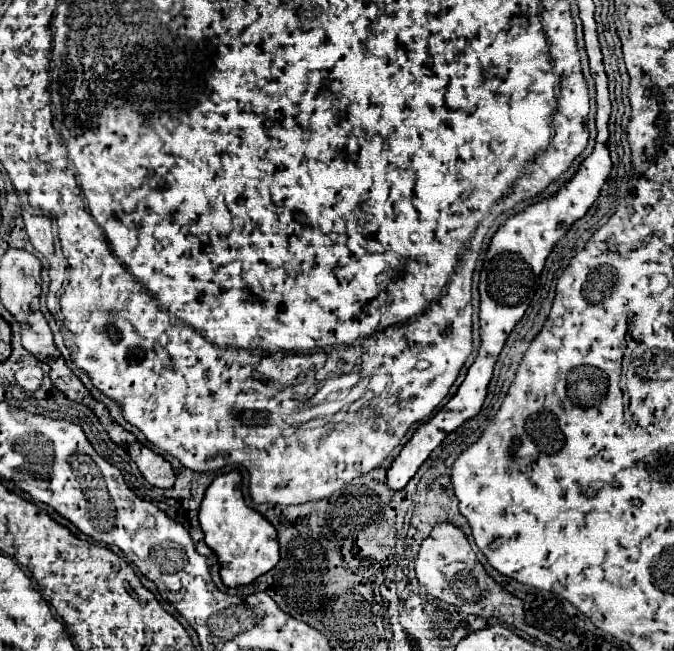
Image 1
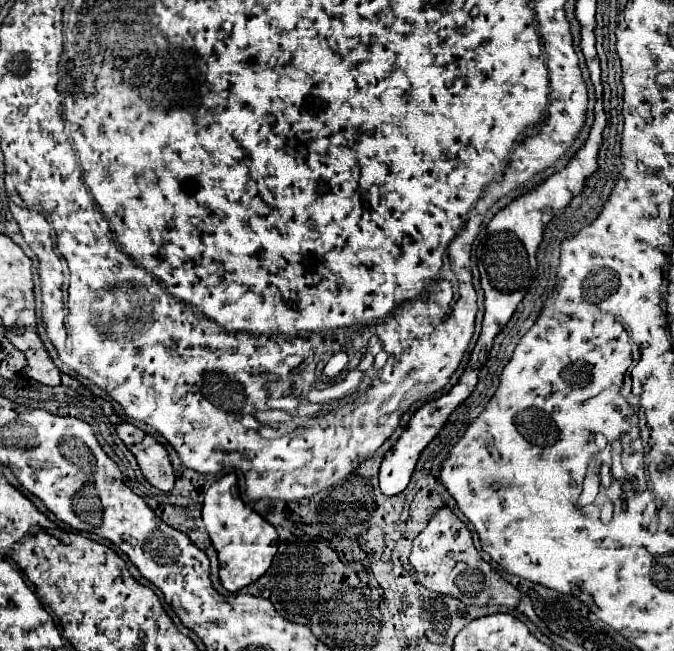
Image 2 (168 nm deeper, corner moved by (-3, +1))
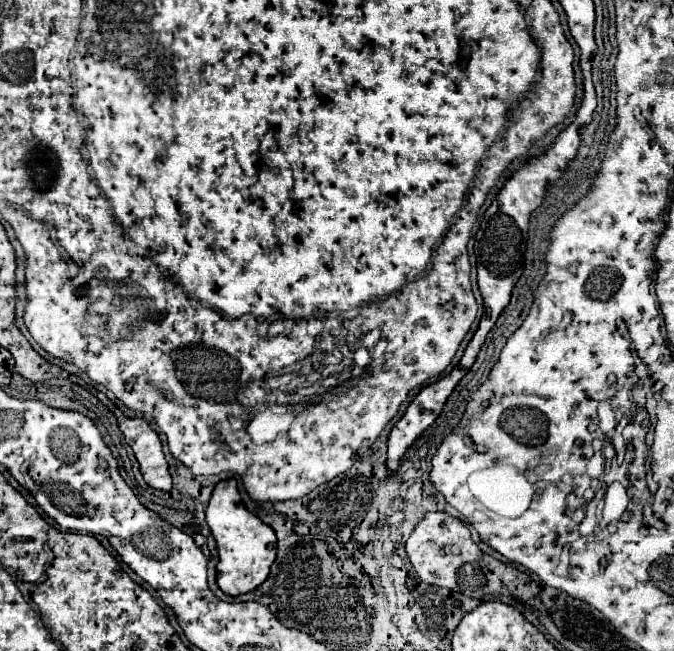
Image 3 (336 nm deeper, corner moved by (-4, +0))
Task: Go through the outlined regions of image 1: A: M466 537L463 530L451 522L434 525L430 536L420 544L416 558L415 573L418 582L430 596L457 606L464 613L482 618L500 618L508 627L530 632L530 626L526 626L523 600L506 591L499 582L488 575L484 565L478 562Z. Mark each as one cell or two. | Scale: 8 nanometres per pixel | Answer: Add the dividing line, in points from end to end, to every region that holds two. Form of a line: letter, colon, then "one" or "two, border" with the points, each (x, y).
A: one

